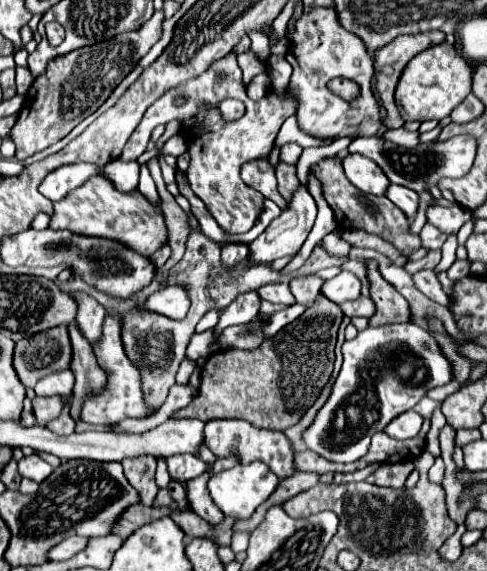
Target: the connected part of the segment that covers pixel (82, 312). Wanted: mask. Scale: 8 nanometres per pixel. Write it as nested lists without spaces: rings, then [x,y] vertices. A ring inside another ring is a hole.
[[[76,294],[74,298],[78,300],[76,324],[78,324],[80,332],[84,334],[84,338],[90,344],[100,342],[100,330],[102,330],[102,322],[104,322],[104,316],[106,316],[104,308],[86,294]]]

